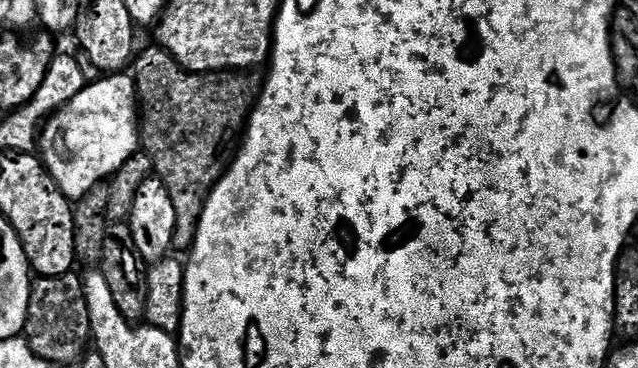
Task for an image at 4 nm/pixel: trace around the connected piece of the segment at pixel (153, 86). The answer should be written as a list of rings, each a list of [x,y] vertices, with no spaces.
[[[152,45],[145,52],[138,54],[131,64],[131,74],[137,84],[137,101],[139,104],[139,143],[149,154],[153,162],[156,178],[167,185],[167,193],[171,193],[171,201],[175,205],[175,237],[173,251],[188,252],[192,248],[199,221],[203,217],[205,203],[213,192],[213,187],[221,176],[229,170],[235,152],[239,147],[239,136],[244,132],[249,114],[257,106],[259,94],[258,84],[248,79],[248,74],[240,70],[232,71],[189,71],[174,55],[164,47]]]

